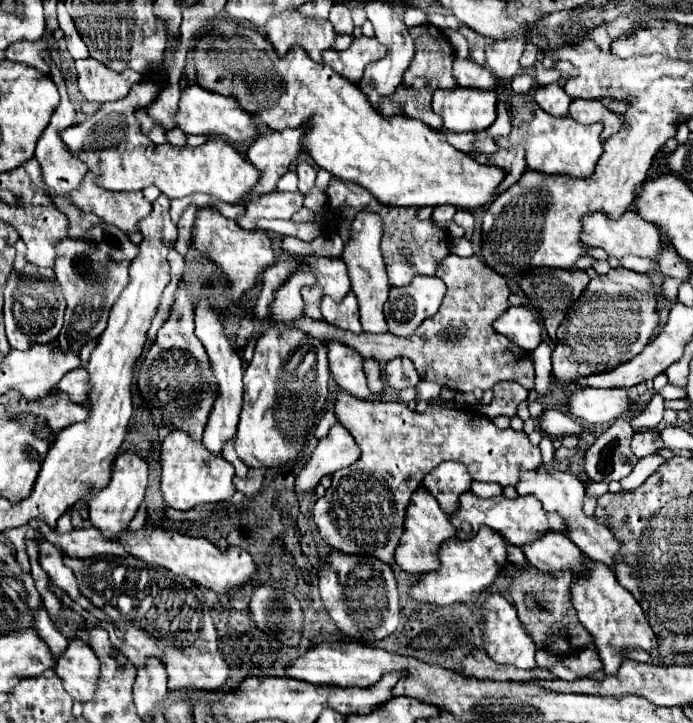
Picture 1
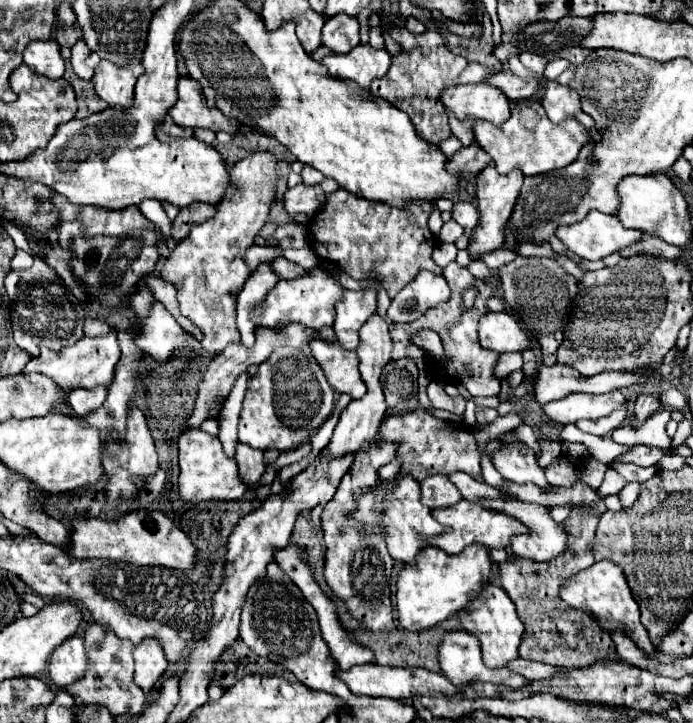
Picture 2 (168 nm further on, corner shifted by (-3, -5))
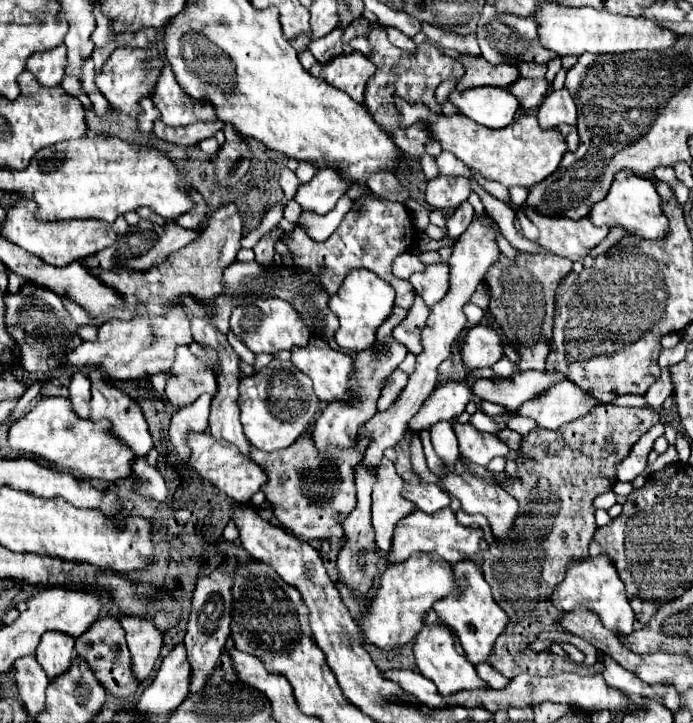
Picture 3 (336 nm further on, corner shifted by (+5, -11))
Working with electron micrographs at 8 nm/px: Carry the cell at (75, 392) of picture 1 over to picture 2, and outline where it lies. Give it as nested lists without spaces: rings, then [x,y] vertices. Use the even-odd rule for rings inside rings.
[[[97,385],[95,389],[83,389],[83,387],[77,387],[69,393],[69,403],[73,407],[73,413],[79,415],[79,417],[85,417],[89,415],[91,411],[99,409],[103,405],[107,397],[107,387],[103,385]]]

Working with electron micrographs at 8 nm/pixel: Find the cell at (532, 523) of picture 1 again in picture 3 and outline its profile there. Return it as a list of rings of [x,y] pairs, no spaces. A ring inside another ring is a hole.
[[[449,507],[439,509],[437,513],[423,513],[423,511],[417,509],[409,517],[401,519],[397,523],[395,535],[393,535],[393,547],[385,557],[387,557],[387,561],[397,563],[397,561],[409,559],[411,553],[427,551],[427,553],[437,553],[447,563],[455,565],[463,559],[473,557],[479,551],[481,539],[483,539],[483,529],[471,529],[471,527],[459,525],[459,521],[455,519],[455,513]]]

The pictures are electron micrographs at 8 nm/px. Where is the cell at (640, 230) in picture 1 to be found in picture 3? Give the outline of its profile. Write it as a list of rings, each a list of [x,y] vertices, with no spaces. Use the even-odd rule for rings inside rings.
[[[523,205],[523,211],[539,229],[537,243],[543,245],[547,251],[571,261],[583,263],[591,247],[597,247],[605,239],[605,235],[609,235],[607,227],[595,227],[589,217],[577,221],[565,217],[553,219],[535,213],[535,209],[527,205]]]

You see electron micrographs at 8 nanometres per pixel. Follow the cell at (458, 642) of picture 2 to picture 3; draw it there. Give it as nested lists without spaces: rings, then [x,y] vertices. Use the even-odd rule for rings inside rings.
[[[435,611],[427,613],[423,629],[415,637],[413,653],[415,653],[415,659],[417,659],[419,673],[425,675],[427,679],[431,679],[437,685],[441,695],[453,695],[453,693],[459,693],[463,689],[489,687],[483,679],[479,679],[475,667],[463,657],[463,651],[461,651],[461,647],[455,639],[455,635],[451,635],[451,631],[441,623],[441,619],[435,615]],[[429,625],[435,625],[435,627],[429,627]]]

